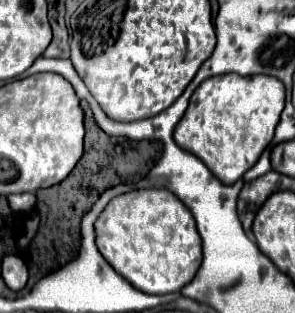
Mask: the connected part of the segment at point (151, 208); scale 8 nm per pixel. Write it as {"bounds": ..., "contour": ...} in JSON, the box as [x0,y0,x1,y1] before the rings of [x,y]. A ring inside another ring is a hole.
{"bounds":[96,189,202,295],"contour":[[[134,189],[114,197],[96,221],[96,241],[104,259],[136,289],[152,295],[180,291],[188,285],[202,263],[202,239],[190,209],[168,189]]]}

